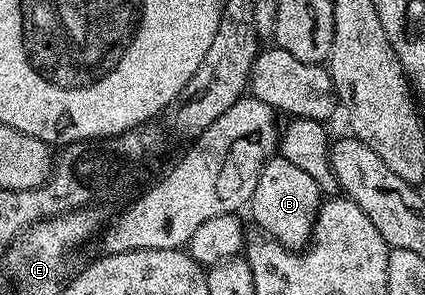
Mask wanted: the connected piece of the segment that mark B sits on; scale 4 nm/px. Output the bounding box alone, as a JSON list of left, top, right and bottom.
[249,157,321,249]

